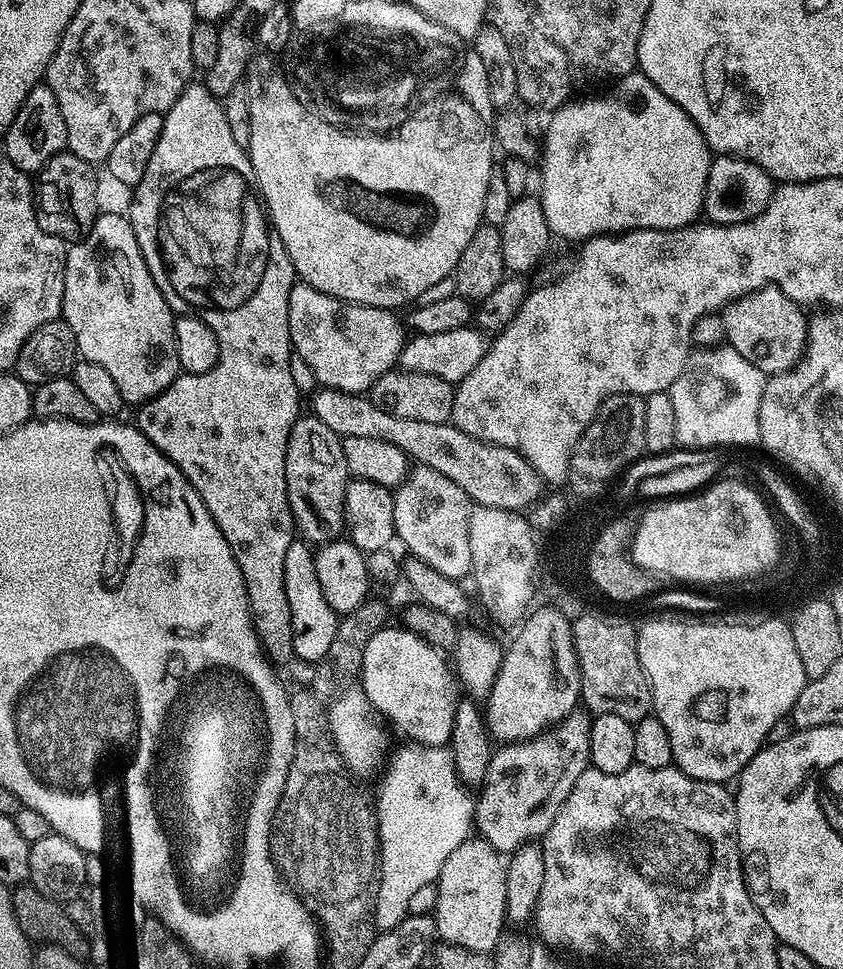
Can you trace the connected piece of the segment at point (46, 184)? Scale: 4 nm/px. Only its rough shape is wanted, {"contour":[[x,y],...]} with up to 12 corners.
{"contour":[[67,150],[38,173],[38,226],[84,239],[100,200],[93,165]]}

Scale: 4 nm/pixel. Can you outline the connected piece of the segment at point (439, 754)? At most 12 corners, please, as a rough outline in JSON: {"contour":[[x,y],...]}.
{"contour":[[415,742],[378,792],[374,924],[393,928],[474,828],[451,751]]}

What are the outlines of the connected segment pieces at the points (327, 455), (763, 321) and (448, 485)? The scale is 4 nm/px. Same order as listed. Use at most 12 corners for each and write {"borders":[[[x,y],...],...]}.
{"borders":[[[313,414],[286,446],[293,525],[309,545],[345,531],[342,437]],[[779,286],[723,309],[727,343],[765,374],[804,355],[806,312]],[[417,463],[394,492],[396,540],[457,582],[470,499]]]}

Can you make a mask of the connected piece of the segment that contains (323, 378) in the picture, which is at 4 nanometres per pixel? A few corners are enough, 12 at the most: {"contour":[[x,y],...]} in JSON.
{"contour":[[297,282],[288,329],[317,385],[367,393],[406,343],[395,311]]}

